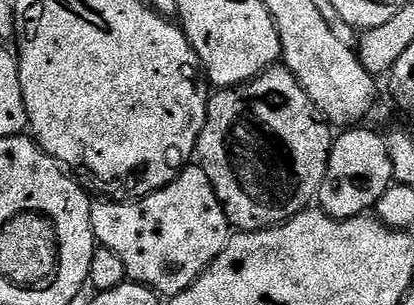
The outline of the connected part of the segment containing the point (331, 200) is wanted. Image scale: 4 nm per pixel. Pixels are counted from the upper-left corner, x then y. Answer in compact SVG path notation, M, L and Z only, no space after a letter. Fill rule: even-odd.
M368 126L349 127L347 130L341 131L344 133L341 136L339 133L332 141L326 178L318 193L318 204L326 215L333 216L335 220L349 220L351 216L363 216L371 213L375 209L376 203L382 198L382 194L386 194L386 190L391 188L394 183L387 139L364 127Z

